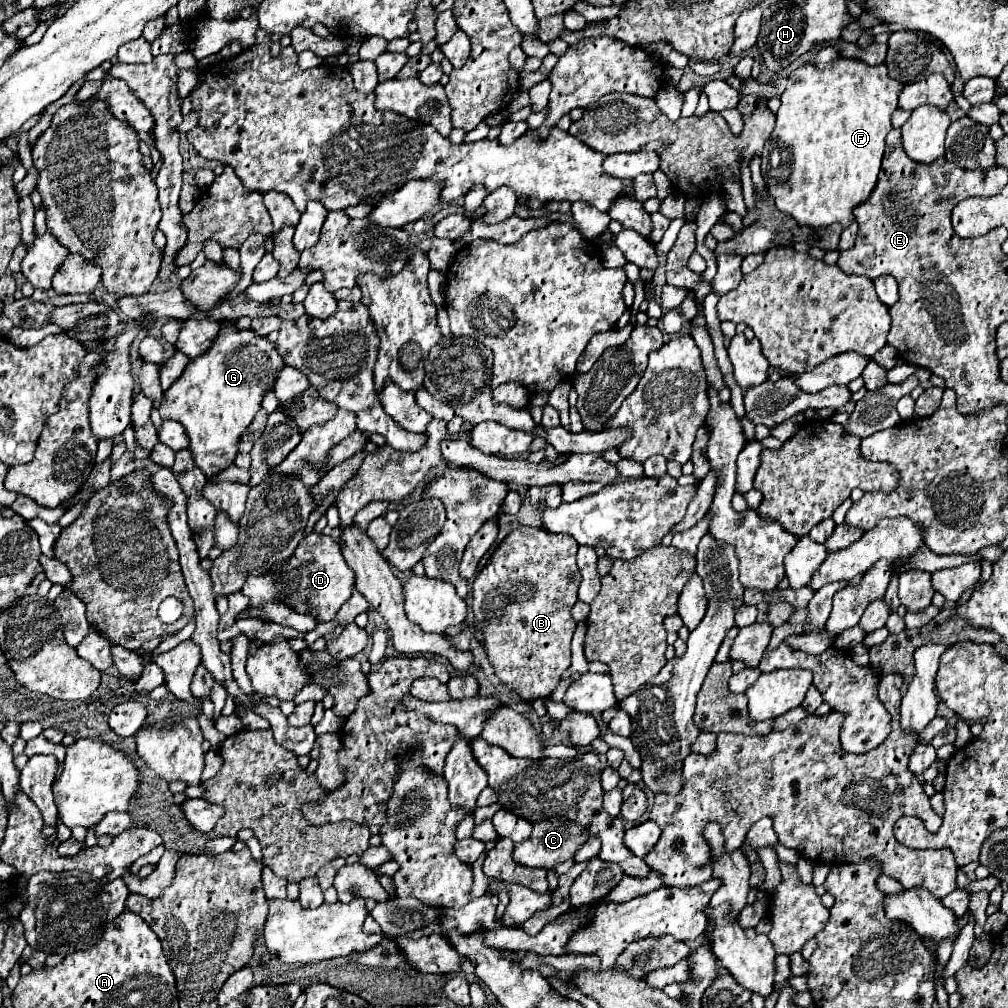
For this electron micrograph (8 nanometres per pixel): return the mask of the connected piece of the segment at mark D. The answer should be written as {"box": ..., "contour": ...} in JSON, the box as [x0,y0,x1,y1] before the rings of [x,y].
{"box":[241,534,355,622],"contour":[[[309,534],[297,546],[295,554],[289,558],[285,570],[281,570],[279,576],[275,572],[269,572],[265,576],[249,576],[241,592],[251,598],[253,608],[261,608],[271,600],[283,600],[291,608],[295,608],[299,614],[305,614],[311,608],[319,610],[317,622],[323,622],[323,620],[335,618],[343,602],[351,598],[353,586],[355,586],[355,574],[347,566],[339,544],[331,536]]]}

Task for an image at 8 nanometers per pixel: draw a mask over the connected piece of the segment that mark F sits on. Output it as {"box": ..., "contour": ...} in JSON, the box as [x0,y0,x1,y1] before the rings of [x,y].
{"box":[761,56,903,228],"contour":[[[839,56],[827,68],[819,70],[815,64],[797,68],[781,94],[781,108],[775,114],[777,122],[761,152],[763,180],[775,206],[797,222],[819,228],[839,222],[843,228],[853,222],[853,208],[867,202],[881,168],[885,136],[893,130],[891,114],[897,108],[897,96],[903,84],[889,76],[885,64],[869,66],[857,58]]]}

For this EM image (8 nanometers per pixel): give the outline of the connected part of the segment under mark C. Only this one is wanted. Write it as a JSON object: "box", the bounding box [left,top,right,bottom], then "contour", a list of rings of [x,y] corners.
{"box":[513,818,589,870],"contour":[[[549,818],[549,820],[533,822],[531,836],[513,846],[513,860],[521,866],[549,870],[549,868],[573,858],[575,852],[587,842],[587,838],[589,838],[589,832],[583,826],[579,826],[577,822],[569,822],[567,818]]]}

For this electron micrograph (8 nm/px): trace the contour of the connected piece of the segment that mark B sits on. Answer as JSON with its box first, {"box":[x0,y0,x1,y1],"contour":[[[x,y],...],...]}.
{"box":[473,526,581,700],"contour":[[[519,526],[517,530],[513,530],[501,544],[499,548],[491,554],[489,562],[483,566],[483,570],[477,574],[477,578],[473,580],[473,614],[475,614],[475,626],[481,628],[483,636],[485,636],[485,652],[487,658],[495,670],[495,676],[515,694],[519,694],[523,700],[533,700],[533,698],[545,698],[553,692],[553,688],[559,684],[561,674],[569,668],[571,664],[571,638],[573,632],[577,628],[575,620],[571,618],[571,608],[577,602],[577,590],[579,590],[579,582],[581,582],[581,574],[577,570],[577,548],[579,544],[569,536],[569,534],[549,534],[541,528],[531,528],[531,526]]]}

